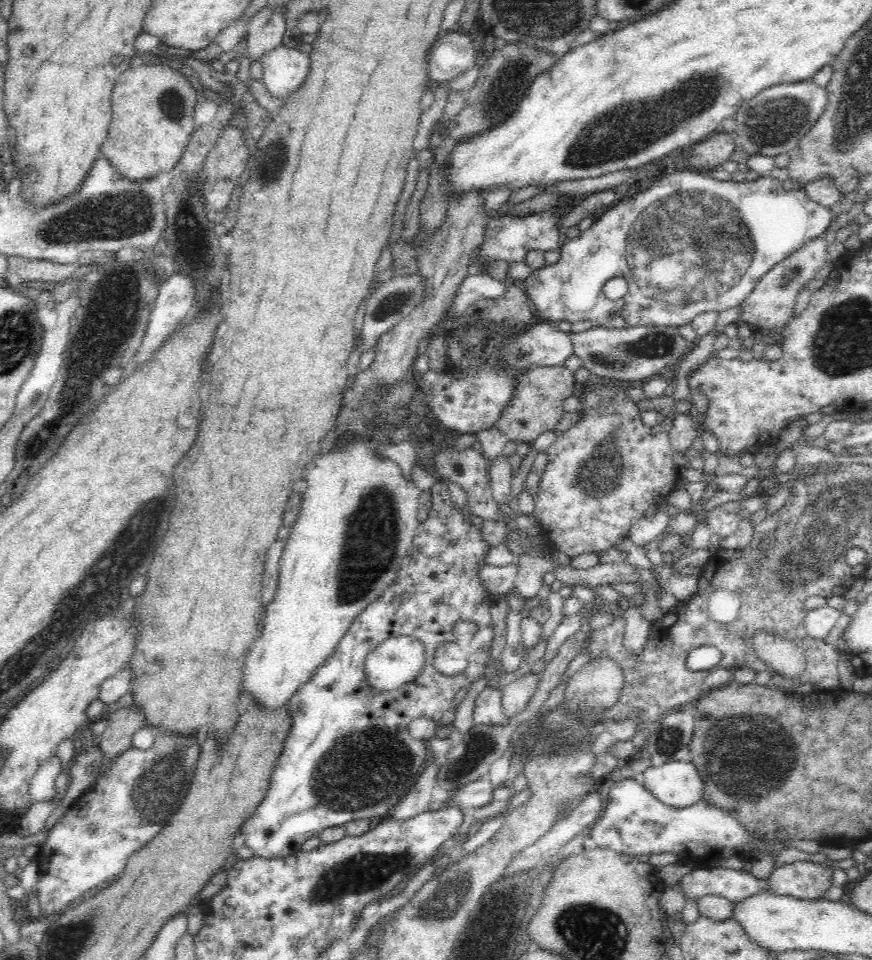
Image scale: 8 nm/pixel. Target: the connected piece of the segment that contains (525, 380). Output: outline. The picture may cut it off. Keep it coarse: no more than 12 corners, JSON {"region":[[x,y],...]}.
{"region":[[564,365],[518,375],[492,427],[530,444],[555,430],[578,384]]}

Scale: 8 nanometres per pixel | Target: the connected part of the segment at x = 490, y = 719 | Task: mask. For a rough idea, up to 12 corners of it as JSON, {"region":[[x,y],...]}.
{"region":[[502,688],[483,689],[474,700],[472,725],[507,725]]}

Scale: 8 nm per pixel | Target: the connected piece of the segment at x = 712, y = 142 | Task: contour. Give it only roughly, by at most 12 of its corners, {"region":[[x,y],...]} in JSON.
{"region":[[730,131],[694,144],[686,162],[712,170],[734,152]]}

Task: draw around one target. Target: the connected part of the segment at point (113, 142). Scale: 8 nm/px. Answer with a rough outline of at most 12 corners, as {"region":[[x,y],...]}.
{"region":[[168,66],[114,84],[101,153],[123,178],[170,172],[197,92]]}

